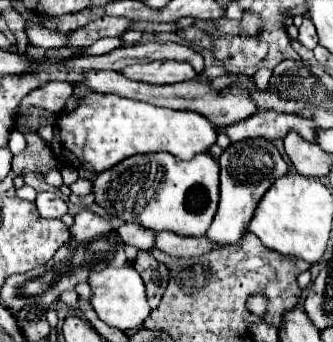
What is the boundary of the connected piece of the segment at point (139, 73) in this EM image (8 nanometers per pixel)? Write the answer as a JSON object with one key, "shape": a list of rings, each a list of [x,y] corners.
{"shape":[[[151,61],[151,63],[137,63],[123,67],[119,71],[127,79],[153,83],[153,85],[167,85],[167,83],[181,83],[193,79],[197,73],[189,63],[175,63],[175,61]]]}

